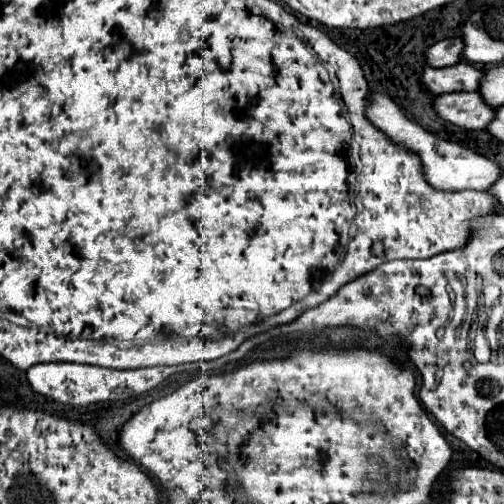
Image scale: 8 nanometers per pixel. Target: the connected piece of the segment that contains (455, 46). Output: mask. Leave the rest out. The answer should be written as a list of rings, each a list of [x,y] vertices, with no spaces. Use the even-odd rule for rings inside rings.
[[[449,37],[431,45],[425,53],[429,67],[451,67],[461,61],[461,51],[465,49],[461,37]]]

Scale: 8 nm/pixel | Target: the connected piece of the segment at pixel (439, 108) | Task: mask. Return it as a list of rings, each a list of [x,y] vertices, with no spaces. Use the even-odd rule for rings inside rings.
[[[465,91],[435,97],[435,111],[441,119],[463,129],[485,129],[495,115],[495,107],[489,107],[479,93]]]

